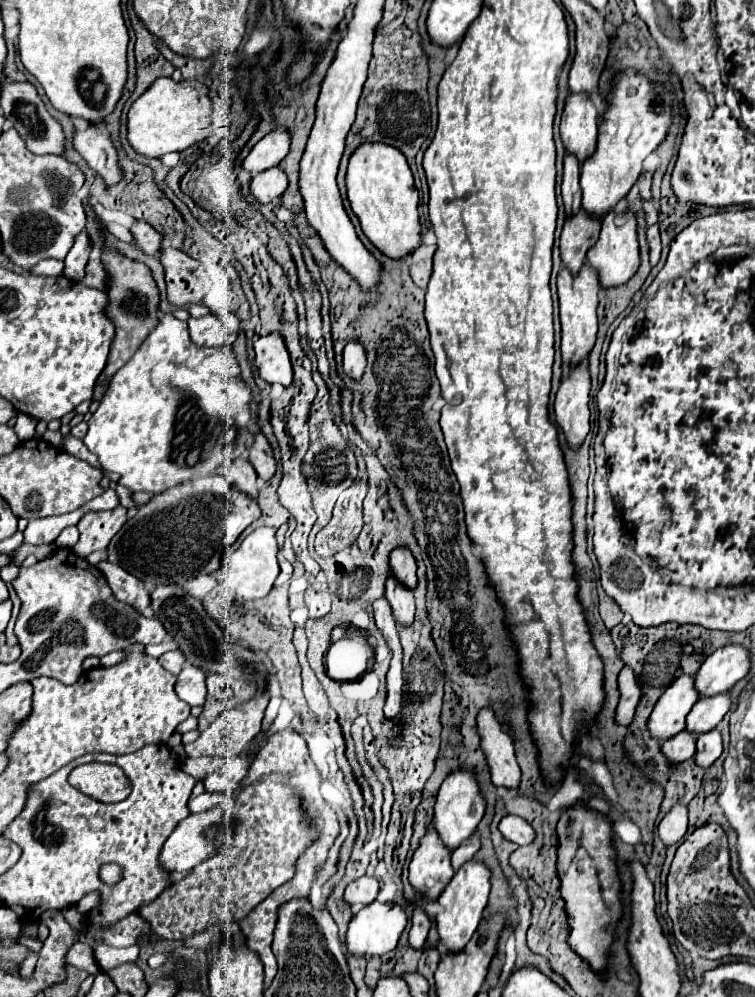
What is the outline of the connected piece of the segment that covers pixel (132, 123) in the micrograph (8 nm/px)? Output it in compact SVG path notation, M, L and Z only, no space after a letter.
M157 78L127 112L127 140L137 154L147 158L159 158L167 152L181 152L209 136L211 108L213 102L207 96L205 84L197 80L175 82L171 78Z

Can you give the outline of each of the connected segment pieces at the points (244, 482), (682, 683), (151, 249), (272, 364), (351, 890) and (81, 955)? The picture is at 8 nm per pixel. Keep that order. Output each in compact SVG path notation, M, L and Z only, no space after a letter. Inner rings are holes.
M237 458L237 460L233 460L233 462L227 462L227 466L231 468L231 472L233 472L233 476L235 476L235 486L237 486L241 492L257 498L257 488L255 488L255 478L257 478L257 474L255 474L253 466L251 466L249 462L241 460L241 458Z
M683 674L661 694L647 722L647 730L653 738L665 742L685 728L685 718L697 702L693 680L693 676Z
M135 222L135 224L131 226L131 234L133 234L133 238L135 238L135 246L137 246L137 248L145 250L145 252L151 254L151 256L157 256L157 254L159 254L163 236L161 236L157 230L153 230L147 222Z
M279 332L261 336L253 344L253 348L255 348L255 368L261 380L281 386L289 386L293 382L289 352Z
M361 876L357 878L355 882L351 882L347 888L345 888L345 896L343 900L351 906L351 912L359 912L363 906L371 904L375 898L377 898L377 892L379 892L379 882L375 878L369 878L369 876Z
M80 941L74 943L68 950L66 963L80 970L87 971L94 976L96 976L100 970L100 966L93 956L93 949Z

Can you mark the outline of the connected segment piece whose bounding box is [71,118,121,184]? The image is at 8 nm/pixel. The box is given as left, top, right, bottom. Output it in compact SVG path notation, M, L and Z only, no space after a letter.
M71 118L75 128L73 128L73 146L75 150L85 158L85 162L89 164L89 168L93 168L95 172L99 172L103 176L105 182L115 184L121 178L121 170L117 166L117 152L113 148L113 142L109 138L109 132L105 128L105 124L95 124L95 122L85 122L81 118Z

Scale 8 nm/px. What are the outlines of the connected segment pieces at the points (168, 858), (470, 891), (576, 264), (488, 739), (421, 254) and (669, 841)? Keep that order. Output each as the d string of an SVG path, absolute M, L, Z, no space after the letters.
M211 808L211 810L205 810L205 812L201 812L201 814L191 814L191 816L187 816L183 822L179 822L179 826L173 830L173 834L167 838L167 842L163 844L163 850L161 850L161 854L159 854L159 866L163 868L163 870L167 870L167 872L173 872L173 870L177 870L177 872L187 872L187 870L191 870L193 866L197 866L199 862L203 862L205 858L209 858L211 854L213 854L213 850L217 850L217 848L221 848L221 846L225 846L225 844L229 844L231 840L233 840L233 828L231 826L223 826L223 834L217 838L217 840L207 840L205 836L203 836L203 832L205 832L205 828L209 828L209 826L213 826L213 824L221 824L223 822L223 810L221 808Z
M465 862L465 866L461 866L461 870L451 878L451 882L447 884L445 892L439 898L439 914L437 914L437 932L439 932L439 942L441 948L447 952L461 952L467 942L471 940L471 936L475 934L483 908L487 906L487 896L489 896L489 870L485 864L479 862Z
M579 210L573 218L565 222L559 250L561 250L561 262L565 268L569 268L569 272L577 274L581 270L589 248L597 242L599 230L601 230L601 220L591 218L583 210Z
M481 708L477 714L477 732L481 738L481 750L487 758L491 780L497 786L517 788L521 780L521 768L515 758L513 738L503 730L491 708Z
M419 246L411 254L411 264L409 264L411 278L421 288L427 288L427 282L429 282L429 276L431 276L433 254L435 254L435 246Z
M677 804L671 808L671 812L659 822L659 838L665 846L673 846L679 842L687 832L687 806Z

